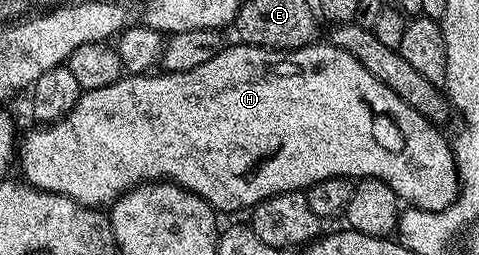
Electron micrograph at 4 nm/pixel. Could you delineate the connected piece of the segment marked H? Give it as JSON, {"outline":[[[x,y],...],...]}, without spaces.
{"outline":[[[314,43],[298,49],[264,49],[262,45],[236,44],[226,44],[219,51],[219,55],[215,55],[215,59],[210,59],[207,63],[203,63],[203,67],[195,67],[191,71],[178,73],[157,71],[152,75],[122,75],[115,83],[111,83],[111,87],[84,90],[70,113],[55,122],[42,124],[37,127],[41,129],[33,129],[26,137],[24,134],[20,138],[19,165],[21,161],[22,173],[20,176],[37,189],[67,195],[79,203],[94,207],[112,206],[113,202],[119,200],[136,185],[155,181],[172,181],[174,185],[180,185],[188,193],[199,195],[221,215],[237,213],[245,208],[248,210],[261,201],[266,201],[268,197],[274,197],[280,193],[304,191],[309,186],[332,177],[350,179],[374,177],[387,183],[387,187],[391,187],[391,191],[395,191],[397,198],[406,206],[426,209],[432,213],[443,211],[457,202],[461,180],[457,174],[457,164],[453,158],[450,138],[448,136],[445,138],[437,130],[440,128],[434,122],[419,115],[415,107],[403,103],[403,99],[399,99],[399,95],[395,95],[391,87],[379,83],[379,79],[375,79],[375,75],[371,75],[371,71],[367,71],[367,67],[363,67],[363,63],[355,59],[355,55],[347,55],[347,51],[335,47],[332,43],[324,43],[325,45]]]}

